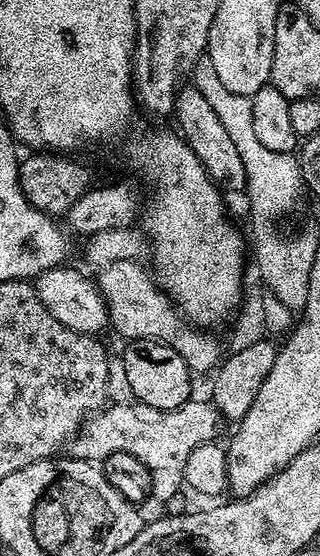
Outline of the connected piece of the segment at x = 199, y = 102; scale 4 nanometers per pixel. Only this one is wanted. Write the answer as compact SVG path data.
M194 87L180 88L179 94L175 97L173 120L179 124L177 129L183 140L197 155L197 159L201 159L201 167L205 167L205 171L210 175L211 180L219 186L220 190L246 190L245 163L241 163L241 155L238 154L233 139L229 139L229 131L225 131L221 119L217 119L213 107L209 107L205 95L201 95L199 89Z

